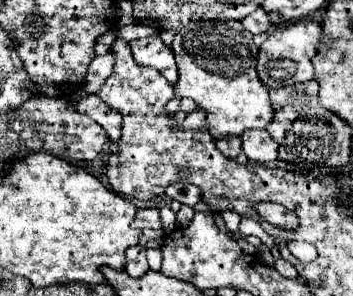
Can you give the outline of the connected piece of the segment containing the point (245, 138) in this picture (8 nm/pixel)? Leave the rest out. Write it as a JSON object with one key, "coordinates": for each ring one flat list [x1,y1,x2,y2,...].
{"coordinates":[[247,129,241,135,243,153,255,163,273,163,277,159,277,145,265,129]]}

